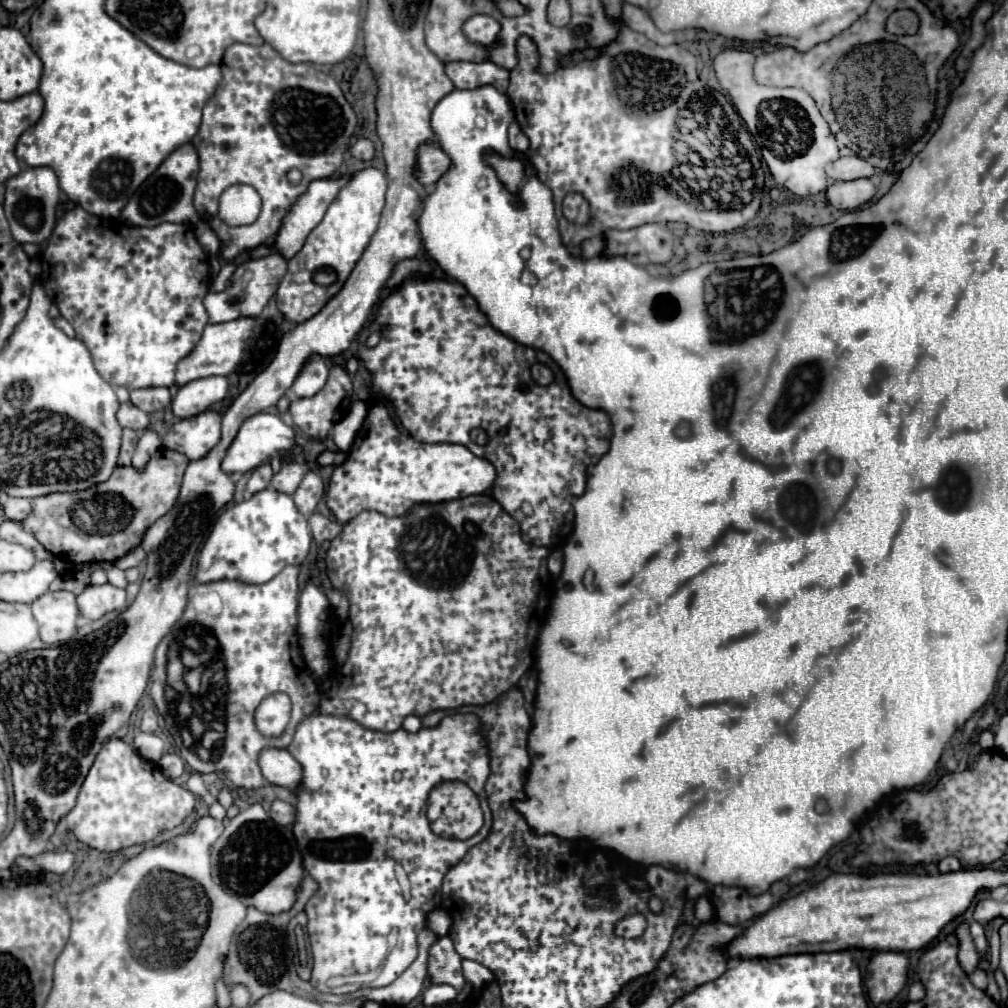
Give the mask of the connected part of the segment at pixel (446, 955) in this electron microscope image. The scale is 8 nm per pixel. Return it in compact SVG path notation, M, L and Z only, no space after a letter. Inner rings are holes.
M448 936L438 938L432 944L428 956L428 978L432 984L450 984L456 990L462 990L466 980L462 976L460 956L454 950L454 944Z

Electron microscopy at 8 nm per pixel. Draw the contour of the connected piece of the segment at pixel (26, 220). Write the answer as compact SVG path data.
M38 166L38 168L26 168L14 178L6 182L6 200L4 200L4 212L10 224L10 232L16 242L26 244L40 244L46 238L50 238L54 222L56 222L56 206L60 202L60 186L58 178L52 168Z

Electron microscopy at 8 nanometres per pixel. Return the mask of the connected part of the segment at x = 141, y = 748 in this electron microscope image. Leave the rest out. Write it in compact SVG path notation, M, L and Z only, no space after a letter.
M138 732L134 738L134 746L138 750L138 754L148 760L148 762L160 762L162 754L164 754L164 742L160 736L156 734L146 734L146 732Z

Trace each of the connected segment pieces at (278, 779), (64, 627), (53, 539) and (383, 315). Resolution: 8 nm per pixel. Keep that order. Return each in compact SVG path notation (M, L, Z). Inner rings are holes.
M264 750L260 754L260 768L262 776L274 786L282 786L294 792L302 782L302 766L290 756L288 750Z
M64 590L46 592L32 604L32 612L40 626L40 638L46 644L56 646L76 634L80 620L76 594Z
M162 448L146 464L144 472L132 466L116 466L106 482L90 486L88 490L34 498L32 514L22 520L22 526L34 534L46 550L68 564L114 562L134 550L148 526L174 506L186 466L188 458L184 458L184 454Z
M428 278L428 280L412 280L408 284L402 284L400 290L396 290L394 294L390 294L388 298L382 300L382 304L378 306L378 316L376 316L376 324L382 326L382 338L378 342L376 348L366 348L364 342L358 342L358 354L360 358L364 360L366 368L372 372L372 390L376 394L382 394L385 398L390 400L398 412L398 418L402 420L402 426L414 436L418 438L420 442L452 442L452 444L464 444L466 448L470 448L476 456L480 458L486 458L490 460L498 474L502 470L502 466L506 466L506 462L510 462L510 494L508 494L508 500L504 502L504 510L518 520L520 528L522 528L522 538L534 546L562 546L566 542L566 538L570 536L572 532L572 526L574 526L574 508L572 508L572 500L574 496L580 496L586 488L586 472L588 472L588 466L590 466L590 458L592 458L592 464L596 464L610 448L610 438L612 438L612 424L610 424L610 416L604 412L604 410L594 410L594 408L588 408L584 404L580 404L572 394L570 394L570 388L566 384L566 378L562 374L562 370L556 366L556 364L550 364L550 368L554 370L554 382L548 384L548 386L538 386L532 382L532 376L530 376L530 368L532 364L538 360L538 352L528 348L528 346L522 346L518 342L514 342L512 338L504 336L502 332L498 332L496 328L492 328L492 324L488 322L486 314L478 308L478 302L474 300L474 296L470 296L470 292L456 280L436 280L436 278ZM520 382L530 382L530 390L528 392L520 392L518 390L518 384ZM472 428L484 428L486 436L490 438L488 444L484 446L478 446L474 442L470 442L470 430ZM552 438L556 450L548 452L544 450L544 442ZM522 502L530 502L532 508L534 508L534 514L532 516L526 516L522 514L520 506Z

